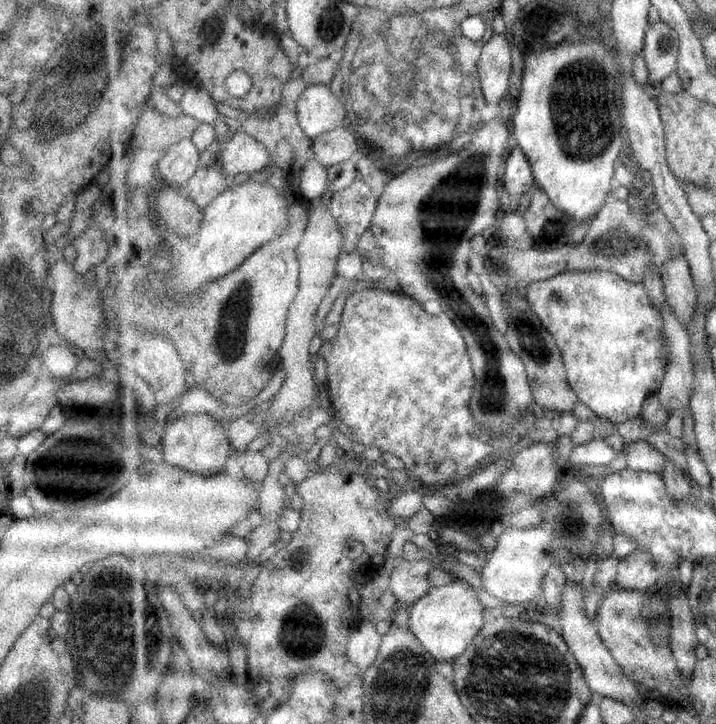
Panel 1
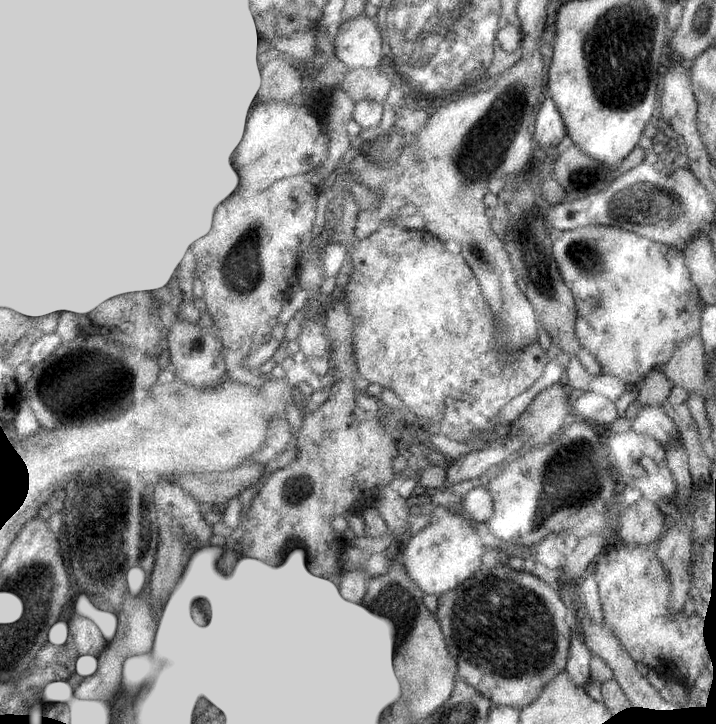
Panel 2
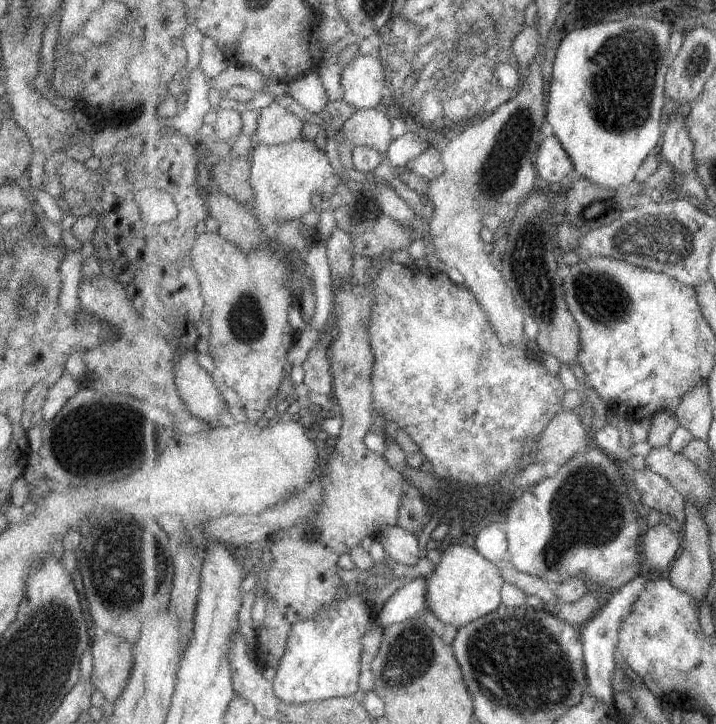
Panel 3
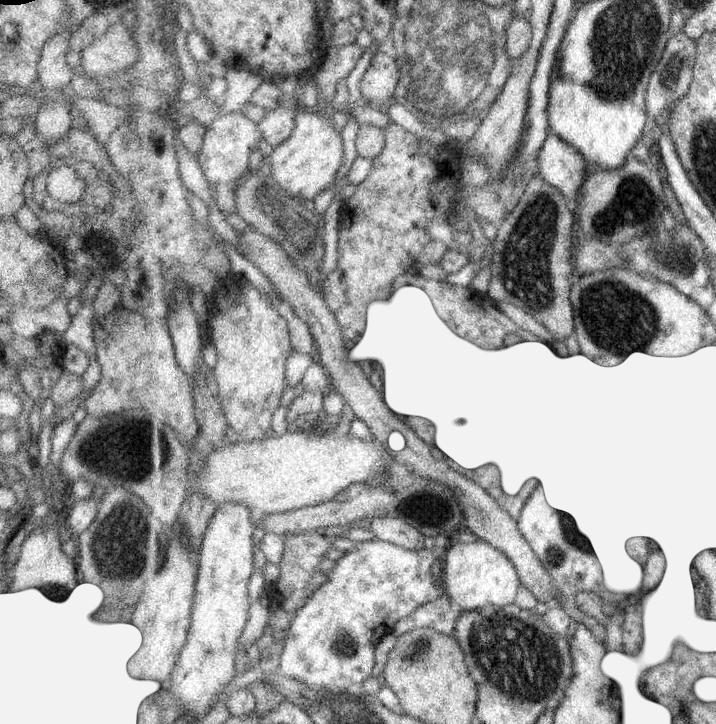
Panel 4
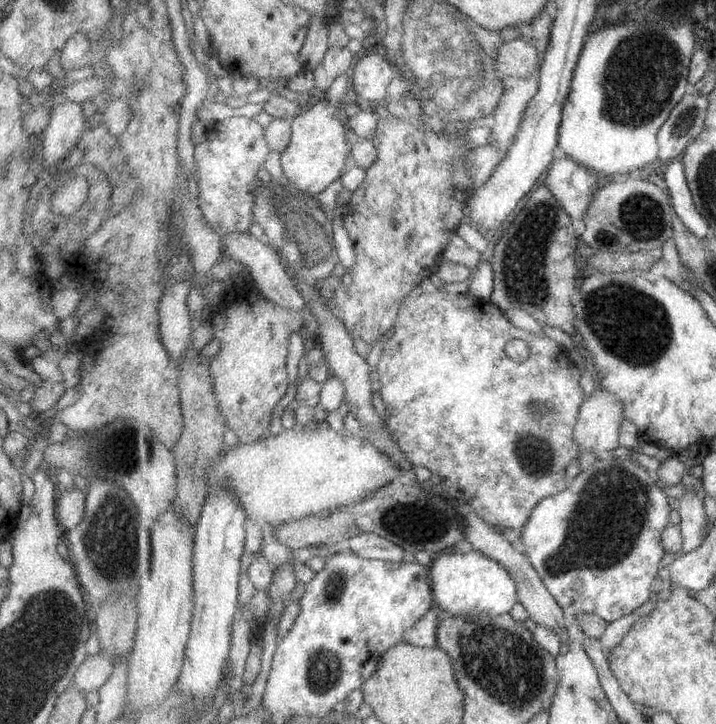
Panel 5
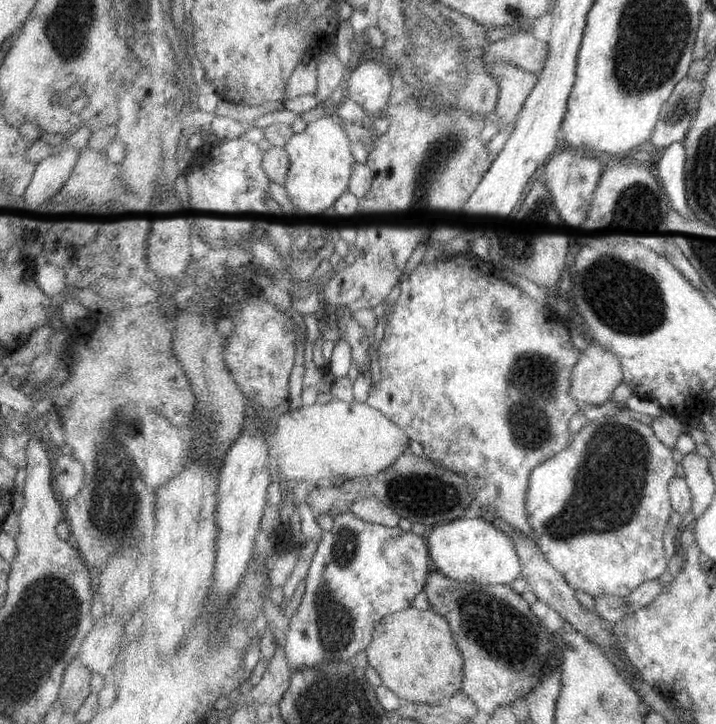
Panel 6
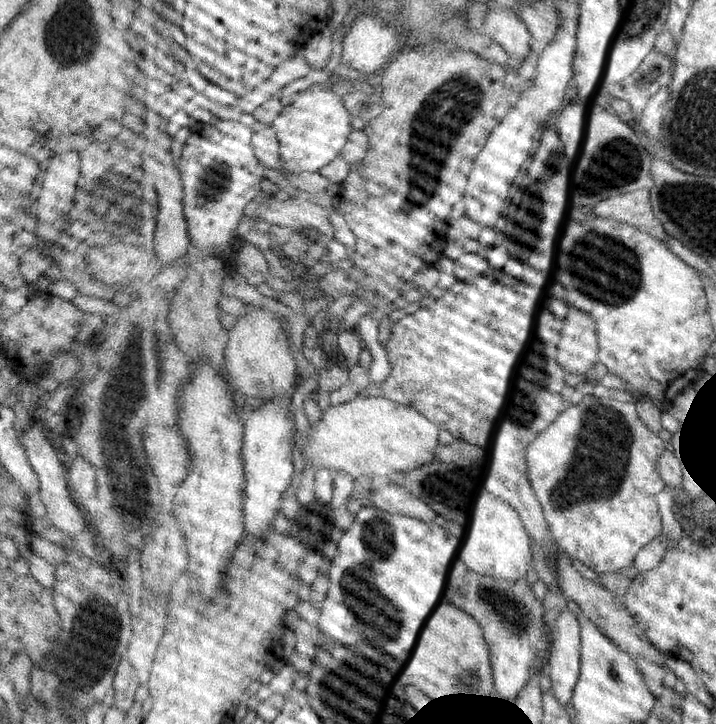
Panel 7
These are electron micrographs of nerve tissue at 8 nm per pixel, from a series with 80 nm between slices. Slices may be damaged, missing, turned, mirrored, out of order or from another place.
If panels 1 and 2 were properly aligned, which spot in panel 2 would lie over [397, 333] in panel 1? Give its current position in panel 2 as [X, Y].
[414, 272]

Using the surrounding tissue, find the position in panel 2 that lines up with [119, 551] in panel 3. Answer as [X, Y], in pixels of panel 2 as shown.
[104, 501]

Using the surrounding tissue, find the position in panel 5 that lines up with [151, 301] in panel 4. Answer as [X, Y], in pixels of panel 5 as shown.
[142, 315]

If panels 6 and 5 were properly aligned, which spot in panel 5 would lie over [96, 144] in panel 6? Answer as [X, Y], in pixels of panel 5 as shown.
[101, 111]

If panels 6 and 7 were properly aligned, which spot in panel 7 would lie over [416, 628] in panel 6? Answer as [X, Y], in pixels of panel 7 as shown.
[438, 630]

